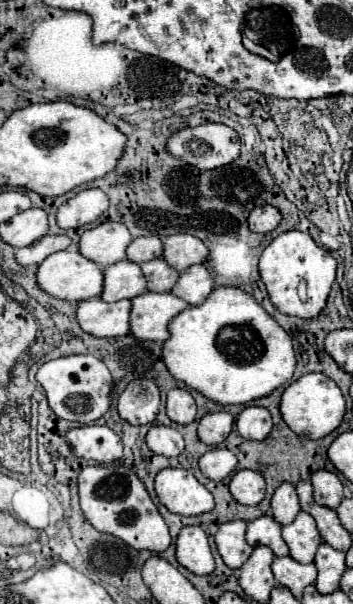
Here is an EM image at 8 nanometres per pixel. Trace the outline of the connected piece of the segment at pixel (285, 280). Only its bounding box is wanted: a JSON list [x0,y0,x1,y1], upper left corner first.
[258,230,336,318]

